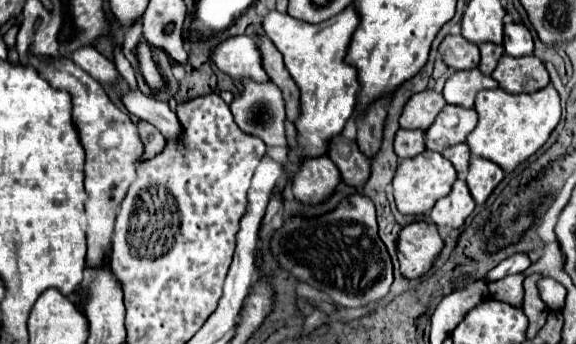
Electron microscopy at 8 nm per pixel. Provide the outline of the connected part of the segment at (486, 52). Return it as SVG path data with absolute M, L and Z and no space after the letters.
M481 43L479 45L479 51L481 51L481 61L479 61L479 71L483 75L491 75L497 61L501 59L503 55L503 45L495 45L495 43Z

